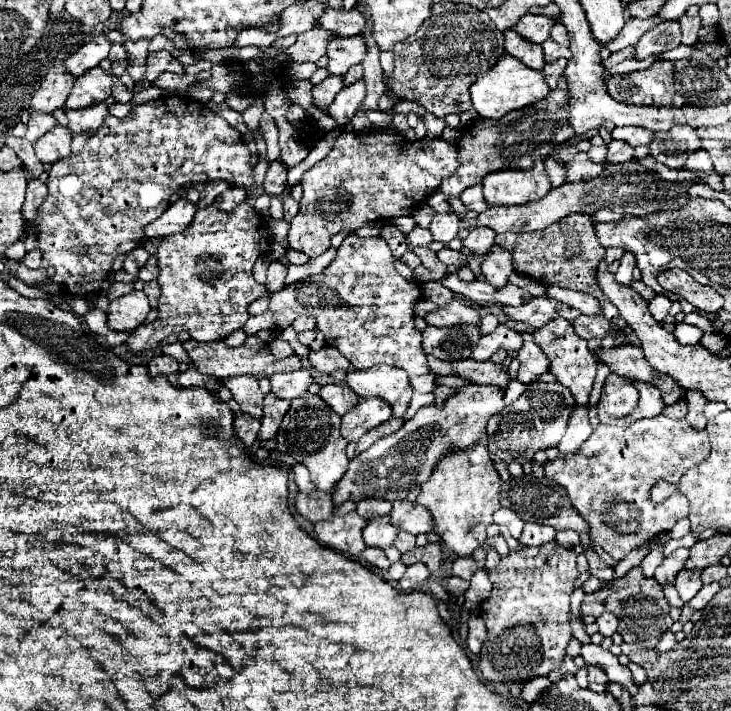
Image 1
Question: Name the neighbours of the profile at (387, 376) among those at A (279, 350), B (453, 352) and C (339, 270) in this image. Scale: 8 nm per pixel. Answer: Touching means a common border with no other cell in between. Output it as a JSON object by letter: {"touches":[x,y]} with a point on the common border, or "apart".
{"A":"apart","B":"apart","C":{"touches":[385,364]}}

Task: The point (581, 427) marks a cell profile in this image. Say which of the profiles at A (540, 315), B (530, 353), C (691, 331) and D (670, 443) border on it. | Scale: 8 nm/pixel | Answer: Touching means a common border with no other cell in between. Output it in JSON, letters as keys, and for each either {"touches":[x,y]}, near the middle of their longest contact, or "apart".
{"A":"apart","B":"apart","C":"apart","D":{"touches":[580,447]}}

